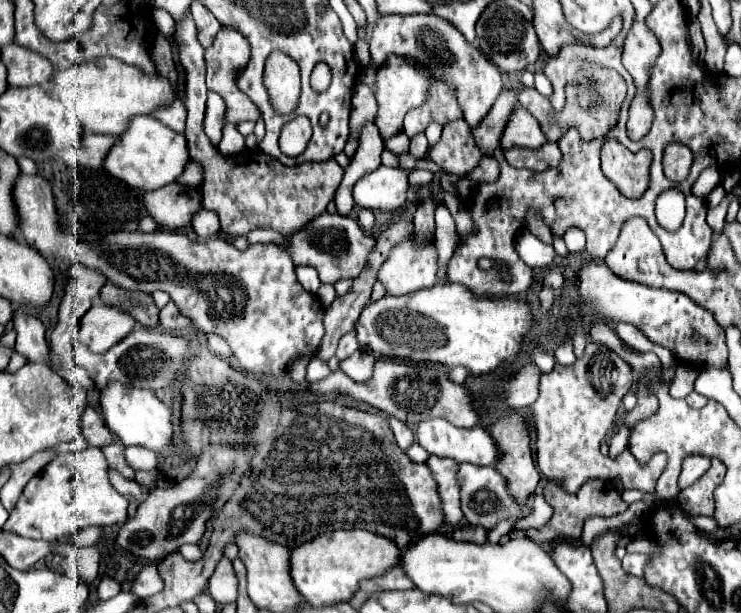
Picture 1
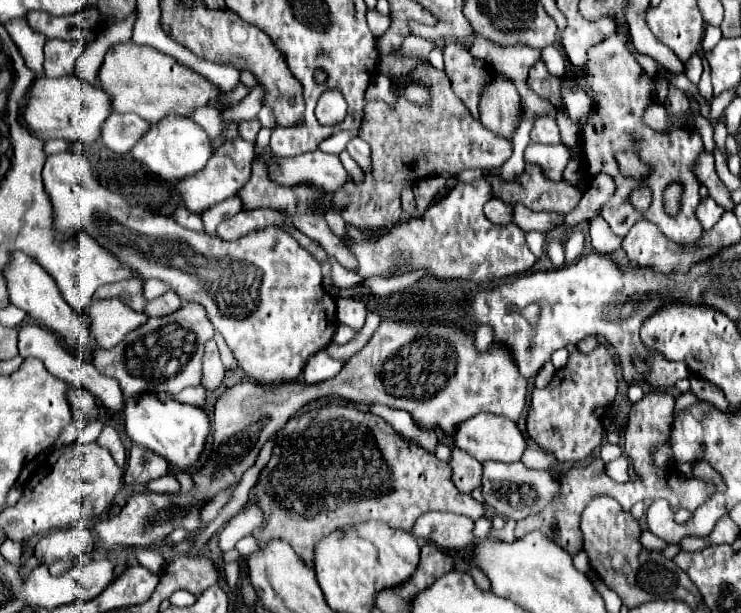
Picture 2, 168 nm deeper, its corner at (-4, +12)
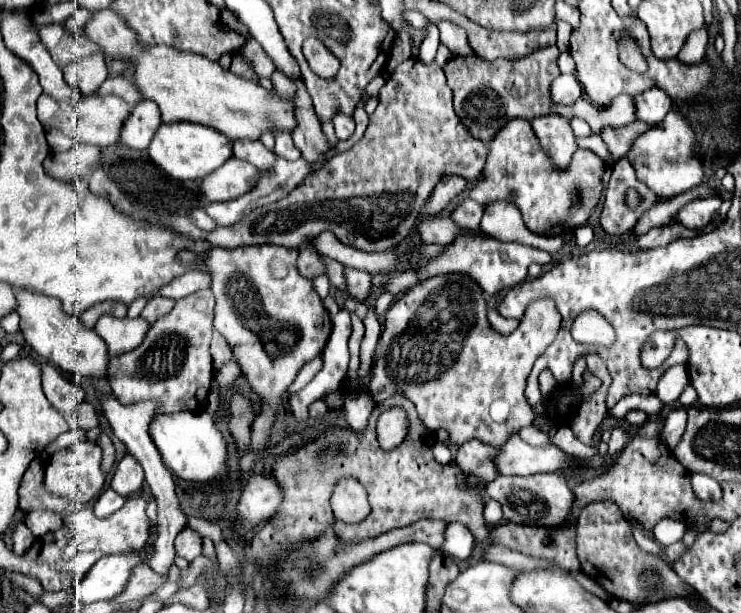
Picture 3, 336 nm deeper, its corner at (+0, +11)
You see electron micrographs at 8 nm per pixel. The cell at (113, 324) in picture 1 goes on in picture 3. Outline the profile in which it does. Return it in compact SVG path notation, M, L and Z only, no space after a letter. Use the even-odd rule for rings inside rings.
M103 315L95 325L95 331L107 343L111 357L115 357L119 353L127 353L127 351L135 349L139 343L143 343L147 329L149 329L149 323L143 321L141 317L115 319L111 315Z

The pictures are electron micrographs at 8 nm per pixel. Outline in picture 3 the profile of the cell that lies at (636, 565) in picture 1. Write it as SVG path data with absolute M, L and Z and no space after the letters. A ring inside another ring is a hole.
M693 473L691 481L693 481L693 489L695 489L699 499L719 499L721 497L719 495L721 487L715 479L711 479L707 475L701 475L701 473Z

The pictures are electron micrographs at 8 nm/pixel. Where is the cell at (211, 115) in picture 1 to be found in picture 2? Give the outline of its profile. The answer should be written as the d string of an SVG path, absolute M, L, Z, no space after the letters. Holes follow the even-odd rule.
M241 137L225 142L211 156L207 166L201 168L199 172L195 172L195 176L187 176L187 178L175 182L175 190L181 194L185 208L193 214L203 214L207 208L231 198L231 196L237 196L249 178L253 158L255 158L255 144L253 142L247 142Z

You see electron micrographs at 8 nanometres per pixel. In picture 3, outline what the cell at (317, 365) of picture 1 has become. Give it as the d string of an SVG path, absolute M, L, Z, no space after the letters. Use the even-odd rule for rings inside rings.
M341 309L337 315L331 316L332 329L323 351L323 367L321 371L297 393L289 395L289 409L287 413L295 419L295 421L305 421L309 417L309 405L317 399L323 399L327 393L331 391L339 391L345 387L345 377L347 377L347 369L349 367L349 349L348 341L352 332L352 322L349 319L349 311Z

